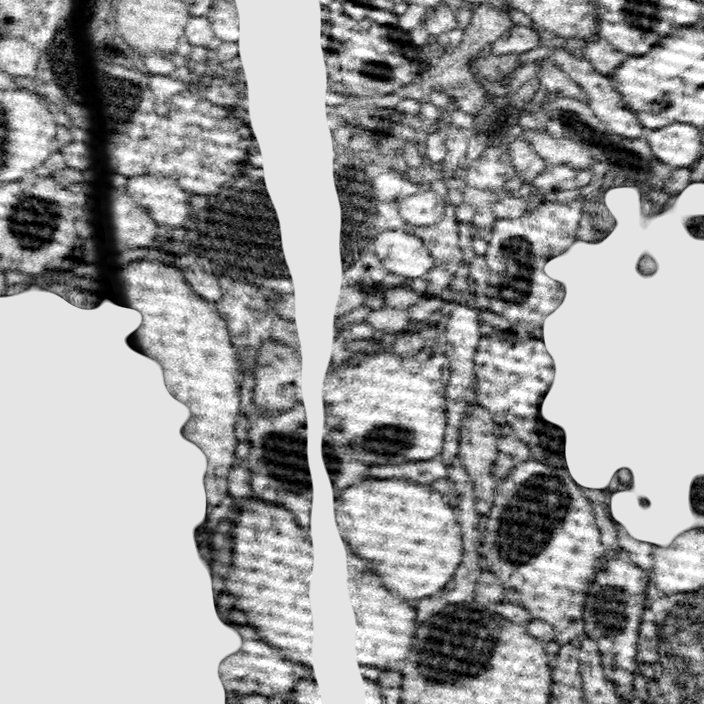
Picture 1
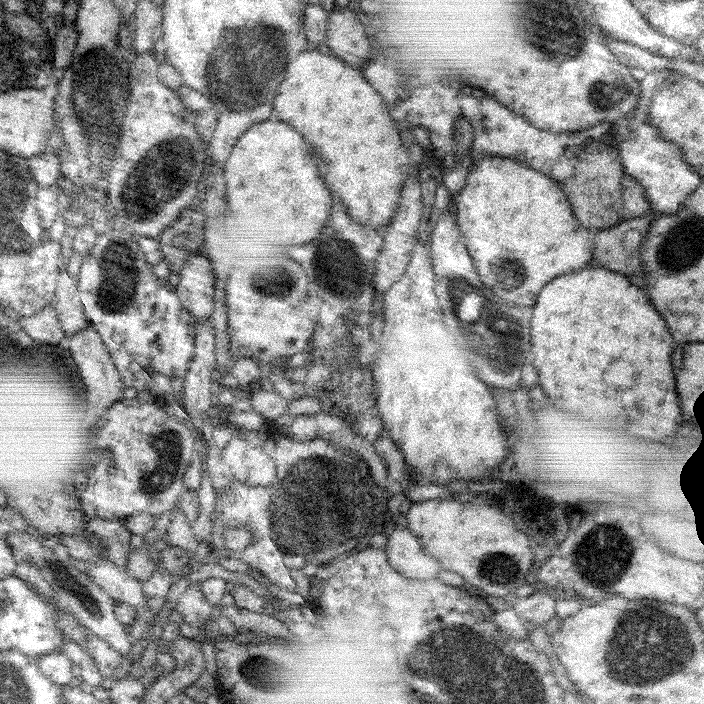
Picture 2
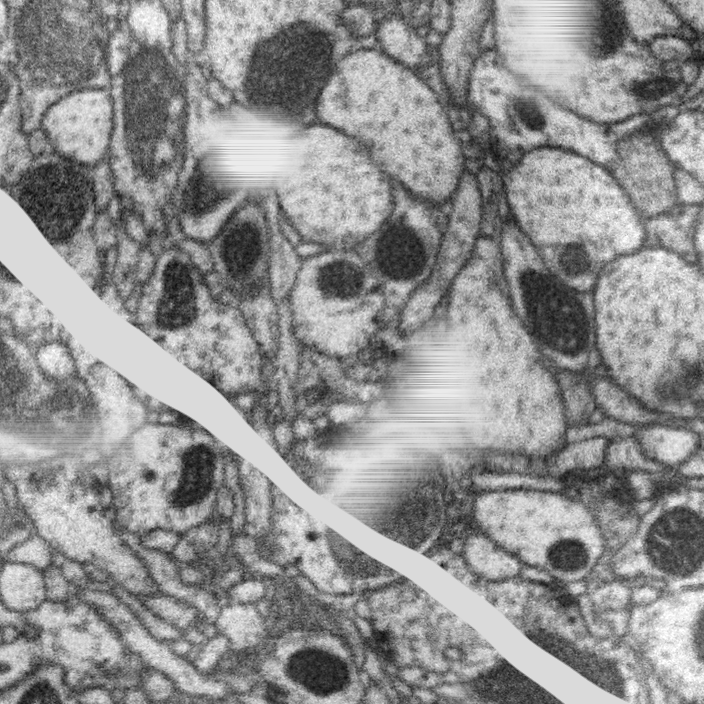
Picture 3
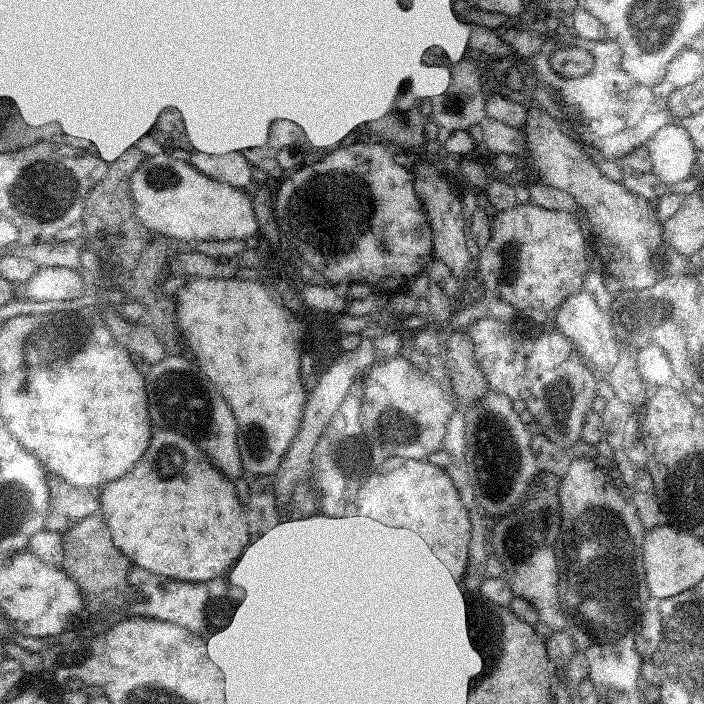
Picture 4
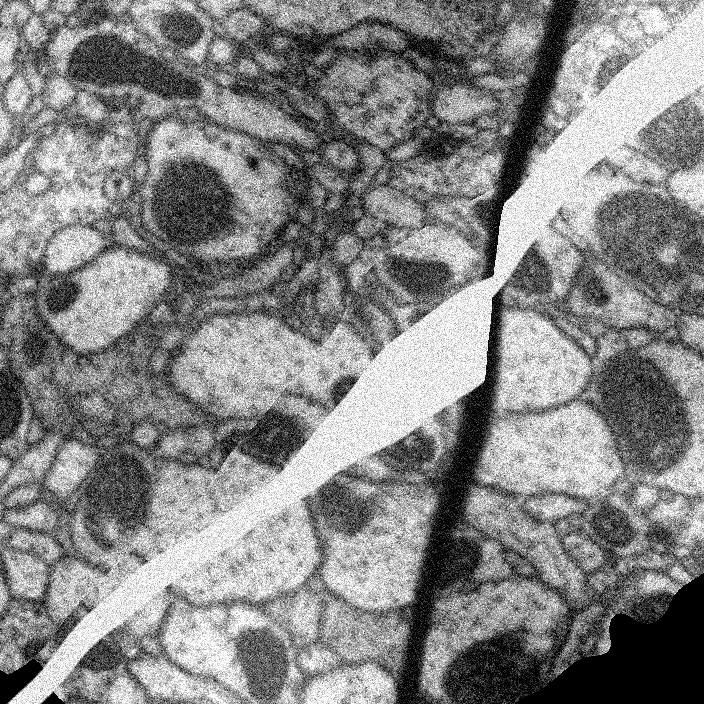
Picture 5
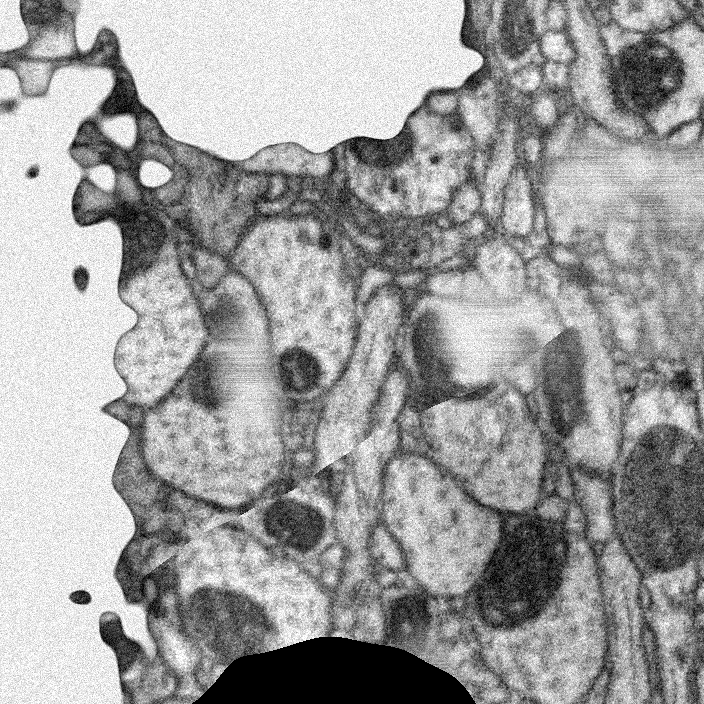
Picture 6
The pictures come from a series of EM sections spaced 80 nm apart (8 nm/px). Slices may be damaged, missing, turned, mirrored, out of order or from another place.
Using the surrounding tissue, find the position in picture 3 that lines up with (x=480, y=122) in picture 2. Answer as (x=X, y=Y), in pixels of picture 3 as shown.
(x=528, y=114)

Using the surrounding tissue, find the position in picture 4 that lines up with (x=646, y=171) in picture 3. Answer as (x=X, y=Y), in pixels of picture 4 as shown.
(x=95, y=564)

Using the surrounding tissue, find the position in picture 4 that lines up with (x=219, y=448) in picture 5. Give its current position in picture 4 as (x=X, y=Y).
(x=166, y=372)

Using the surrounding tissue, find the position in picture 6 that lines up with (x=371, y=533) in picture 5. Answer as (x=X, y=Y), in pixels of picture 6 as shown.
(x=209, y=409)

